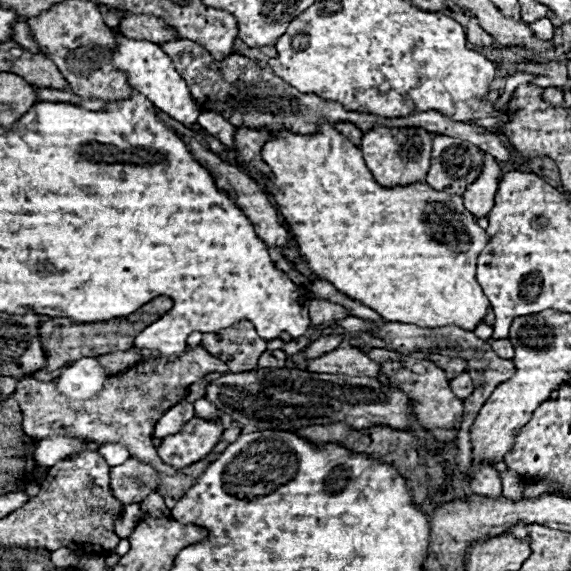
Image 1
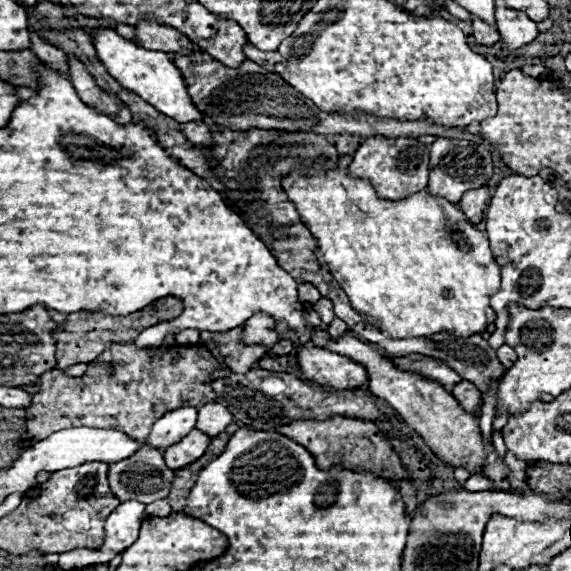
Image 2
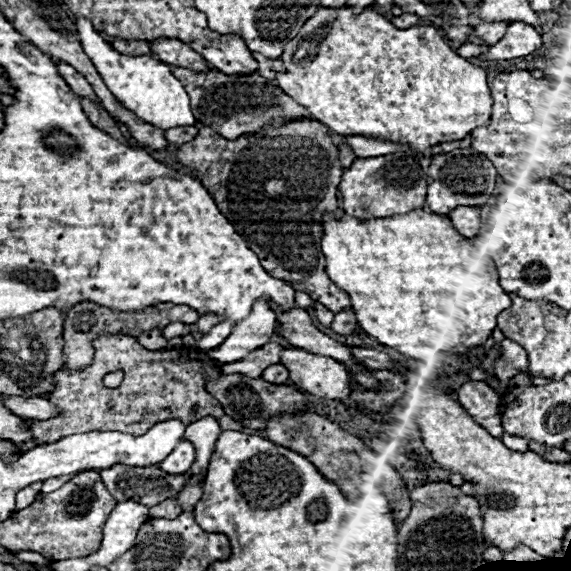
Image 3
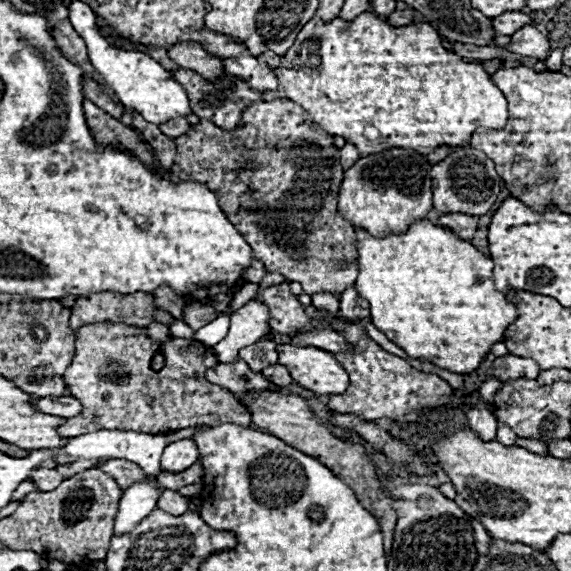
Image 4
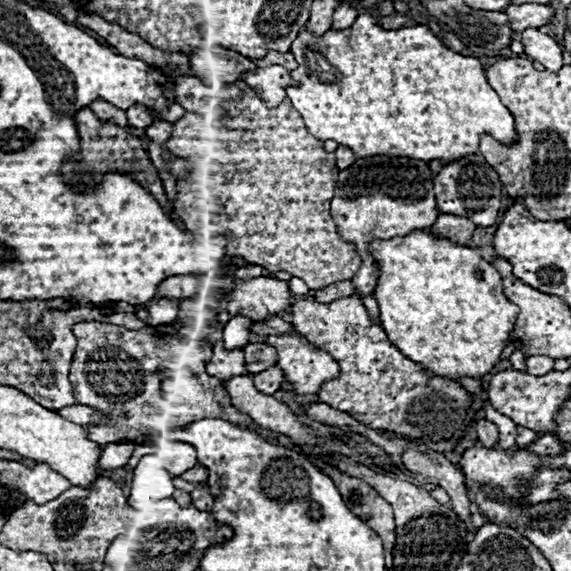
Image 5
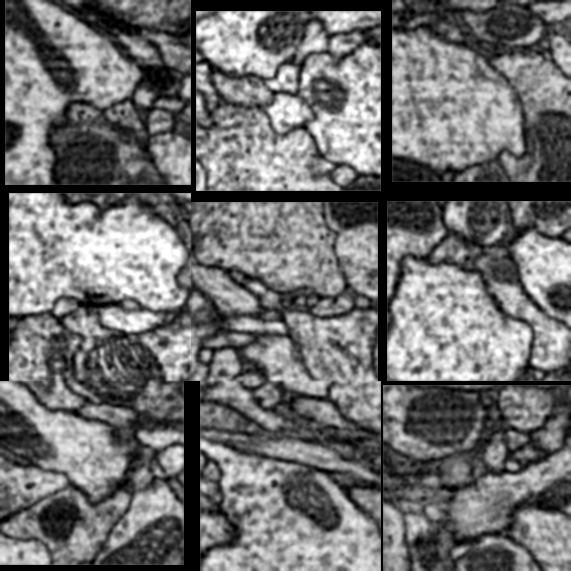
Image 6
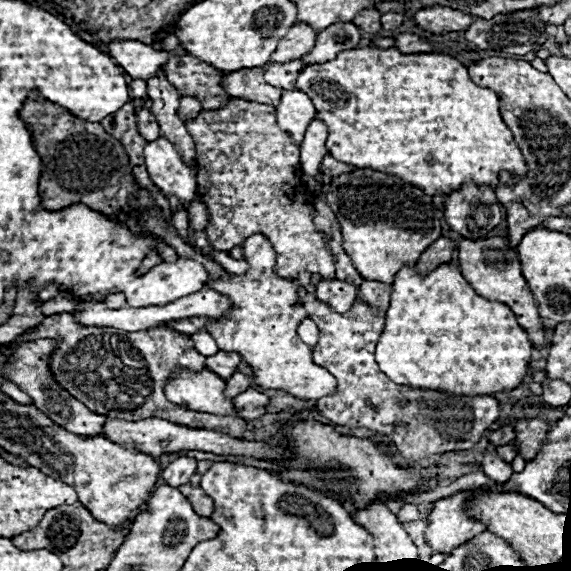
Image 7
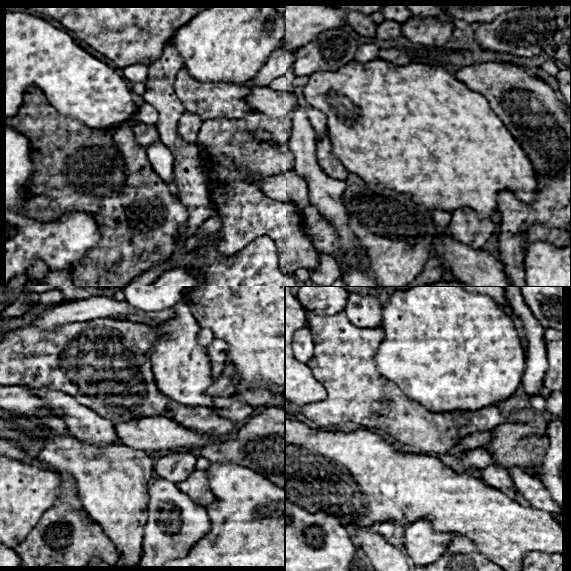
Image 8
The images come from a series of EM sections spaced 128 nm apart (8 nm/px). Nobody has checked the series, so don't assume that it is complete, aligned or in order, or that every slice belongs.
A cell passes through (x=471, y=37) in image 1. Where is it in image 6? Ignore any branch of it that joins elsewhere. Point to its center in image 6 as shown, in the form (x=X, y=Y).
(x=552, y=13)

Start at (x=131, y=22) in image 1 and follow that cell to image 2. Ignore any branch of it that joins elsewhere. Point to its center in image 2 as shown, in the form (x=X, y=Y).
(x=150, y=35)

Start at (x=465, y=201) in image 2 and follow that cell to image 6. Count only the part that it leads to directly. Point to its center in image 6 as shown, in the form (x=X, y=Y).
(x=454, y=250)

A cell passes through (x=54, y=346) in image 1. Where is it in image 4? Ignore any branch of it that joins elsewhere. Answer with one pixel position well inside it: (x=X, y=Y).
(x=136, y=310)

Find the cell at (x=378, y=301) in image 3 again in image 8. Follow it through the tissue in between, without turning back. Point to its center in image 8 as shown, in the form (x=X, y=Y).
(x=450, y=350)

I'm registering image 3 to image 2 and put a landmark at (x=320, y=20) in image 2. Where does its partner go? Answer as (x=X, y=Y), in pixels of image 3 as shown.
(x=318, y=25)

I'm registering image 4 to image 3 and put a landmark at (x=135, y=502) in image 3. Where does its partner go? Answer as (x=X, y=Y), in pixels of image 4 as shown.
(x=137, y=497)

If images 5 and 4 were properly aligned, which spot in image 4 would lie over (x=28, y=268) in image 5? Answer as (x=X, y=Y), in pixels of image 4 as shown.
(x=29, y=264)

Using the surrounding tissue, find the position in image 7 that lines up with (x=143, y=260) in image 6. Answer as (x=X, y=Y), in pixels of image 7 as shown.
(x=135, y=258)

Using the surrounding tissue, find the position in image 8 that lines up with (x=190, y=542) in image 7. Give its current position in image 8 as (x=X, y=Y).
(x=188, y=536)

